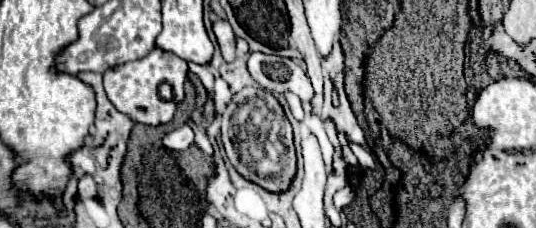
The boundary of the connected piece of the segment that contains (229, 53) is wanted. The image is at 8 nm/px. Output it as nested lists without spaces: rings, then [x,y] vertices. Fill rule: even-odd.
[[[216,20],[212,28],[214,28],[214,34],[218,38],[224,60],[234,62],[234,58],[236,58],[236,36],[232,32],[232,26],[228,24],[228,20]]]

